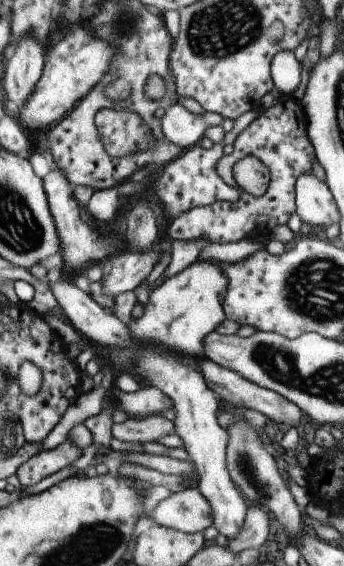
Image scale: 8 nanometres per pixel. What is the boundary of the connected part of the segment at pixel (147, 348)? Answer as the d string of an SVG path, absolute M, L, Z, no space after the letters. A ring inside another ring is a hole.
M199 255L178 274L166 278L154 287L145 302L141 316L127 323L133 338L129 348L105 348L105 360L114 374L127 372L136 379L141 376L151 387L158 388L171 400L175 412L174 433L179 436L187 452L187 460L194 465L199 480L197 490L211 508L211 522L227 540L237 536L246 517L247 507L243 497L229 478L225 466L227 431L215 418L219 402L205 386L199 370L203 354L203 338L224 319L221 297L227 288L227 278L221 274L219 261L213 256L199 260Z

